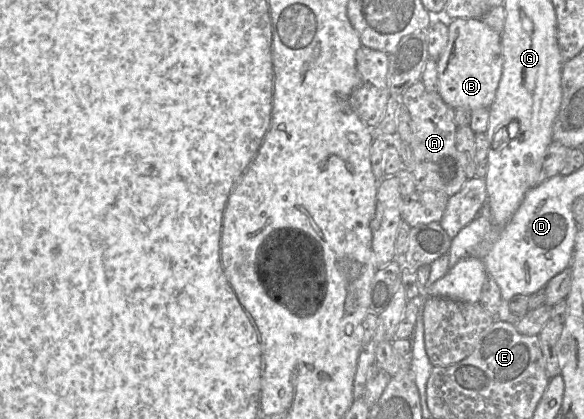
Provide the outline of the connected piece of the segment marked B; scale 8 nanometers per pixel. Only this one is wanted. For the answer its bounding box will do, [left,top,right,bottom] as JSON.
[436,18,503,111]

